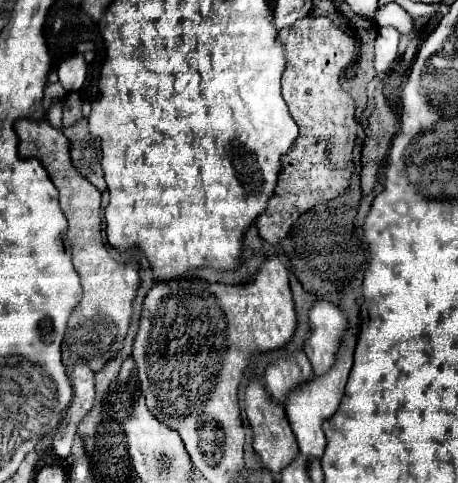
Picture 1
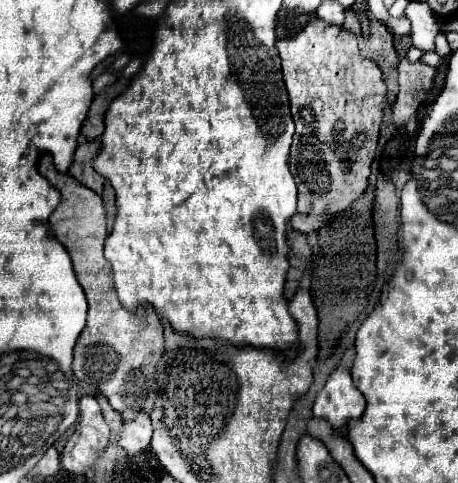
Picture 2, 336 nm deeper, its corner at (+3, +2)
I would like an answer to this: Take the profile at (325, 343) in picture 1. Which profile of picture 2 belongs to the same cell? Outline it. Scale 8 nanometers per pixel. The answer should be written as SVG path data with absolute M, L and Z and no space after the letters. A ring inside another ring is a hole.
M337 367L327 379L325 387L315 399L313 415L325 419L337 433L347 431L347 423L359 419L365 411L365 399L355 389L351 373L345 367Z

